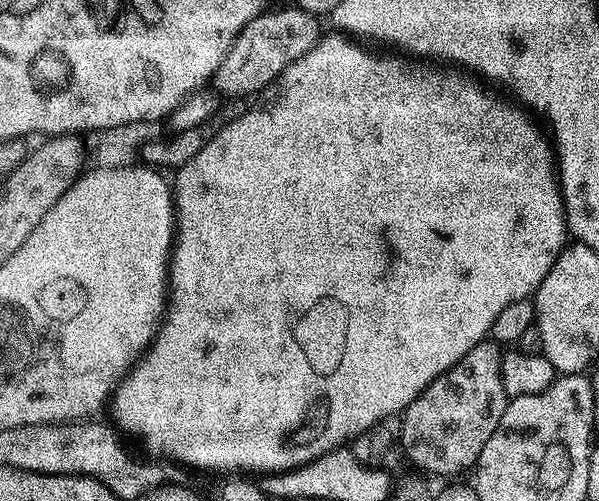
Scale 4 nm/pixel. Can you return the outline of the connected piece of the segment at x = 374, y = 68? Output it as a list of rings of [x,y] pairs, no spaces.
[[[335,33],[335,34],[336,34],[336,35],[328,35],[328,34],[325,34],[325,35],[324,35],[324,36],[323,36],[323,37],[322,37],[322,38],[321,38],[321,39],[320,39],[320,40],[319,40],[319,41],[318,41],[318,42],[317,42],[317,43],[315,43],[315,44],[314,44],[314,46],[312,46],[312,47],[311,47],[311,49],[309,49],[309,51],[308,51],[308,52],[306,52],[306,54],[305,54],[305,55],[303,55],[303,56],[302,56],[302,57],[298,57],[298,61],[294,61],[294,62],[293,62],[293,63],[289,63],[289,65],[288,65],[288,68],[287,68],[287,69],[285,69],[285,71],[284,71],[284,72],[282,72],[282,73],[281,73],[281,74],[280,74],[280,76],[279,76],[279,77],[277,77],[277,78],[276,78],[276,79],[275,79],[275,81],[273,81],[273,82],[272,82],[272,84],[270,84],[270,86],[268,86],[268,87],[265,87],[265,88],[264,88],[264,90],[263,90],[263,92],[262,92],[262,94],[261,94],[261,95],[260,95],[260,96],[259,96],[259,99],[260,99],[260,98],[261,98],[261,99],[260,99],[260,103],[256,103],[256,104],[254,104],[254,105],[253,105],[253,107],[252,107],[252,108],[250,108],[250,109],[249,109],[249,111],[244,111],[244,112],[242,112],[242,113],[241,113],[241,115],[240,115],[240,116],[238,116],[238,117],[237,117],[237,119],[232,119],[232,120],[230,120],[230,121],[229,121],[229,123],[228,123],[228,124],[226,124],[226,125],[225,125],[225,127],[224,127],[224,128],[222,128],[222,129],[221,129],[221,131],[220,131],[220,132],[218,132],[218,133],[217,133],[217,135],[216,135],[216,136],[214,136],[214,137],[213,137],[213,139],[208,139],[208,140],[206,140],[206,141],[205,141],[205,143],[204,143],[204,144],[202,144],[202,145],[201,145],[201,144],[199,144],[199,146],[197,146],[197,147],[196,147],[196,152],[195,152],[195,153],[194,153],[194,157],[190,157],[190,161],[186,161],[186,162],[185,162],[185,163],[184,163],[184,164],[183,164],[183,165],[182,165],[182,166],[181,166],[181,167],[179,167],[179,168],[178,168],[178,170],[177,170],[177,171],[176,171],[176,172],[175,172],[175,175],[176,175],[176,183],[175,183],[175,179],[174,179],[174,242],[173,242],[173,244],[172,244],[172,248],[171,248],[171,250],[170,250],[170,258],[169,258],[169,260],[168,260],[168,267],[167,267],[167,270],[166,270],[166,279],[167,279],[167,282],[168,282],[168,283],[169,283],[169,284],[170,284],[170,302],[169,302],[169,303],[168,303],[168,304],[167,304],[167,307],[166,307],[166,310],[165,310],[165,311],[164,311],[164,312],[163,312],[163,315],[162,315],[162,322],[161,322],[161,323],[160,323],[160,324],[159,324],[159,326],[157,326],[157,327],[156,327],[156,329],[155,329],[155,331],[154,331],[154,334],[153,334],[153,336],[152,336],[152,338],[151,338],[151,340],[150,340],[150,342],[149,342],[149,343],[148,343],[148,344],[147,344],[147,347],[146,347],[146,350],[145,350],[145,351],[144,351],[144,352],[143,352],[143,354],[141,354],[141,355],[140,355],[140,356],[139,356],[139,358],[137,358],[137,359],[136,359],[136,360],[135,360],[135,362],[133,362],[133,363],[132,363],[132,364],[131,364],[131,367],[130,367],[130,370],[129,370],[129,371],[128,371],[128,372],[127,372],[127,374],[125,374],[125,375],[124,375],[124,376],[123,376],[123,378],[121,378],[121,379],[120,379],[120,380],[119,380],[119,382],[117,382],[117,383],[116,383],[116,384],[115,384],[115,387],[114,387],[114,390],[113,390],[113,391],[112,391],[112,392],[111,392],[111,395],[110,395],[110,403],[111,403],[111,399],[112,399],[112,419],[113,419],[113,420],[112,420],[112,419],[111,419],[111,422],[112,422],[112,423],[113,423],[113,424],[115,424],[115,426],[116,426],[116,427],[117,427],[117,428],[119,428],[119,430],[120,430],[120,431],[121,431],[121,432],[123,432],[123,434],[124,434],[124,431],[125,431],[125,433],[126,433],[126,434],[128,434],[128,435],[141,435],[141,437],[142,437],[142,438],[144,438],[144,447],[145,447],[145,449],[146,449],[146,450],[148,450],[148,451],[149,451],[149,453],[150,453],[150,454],[152,454],[152,455],[161,455],[161,457],[162,457],[162,458],[164,458],[164,459],[173,459],[173,461],[174,461],[174,462],[176,462],[176,463],[181,463],[181,465],[182,465],[182,466],[184,466],[184,467],[197,467],[197,469],[198,469],[198,470],[200,470],[200,471],[234,471],[234,472],[230,472],[230,473],[248,473],[248,472],[244,472],[244,471],[253,471],[253,473],[254,473],[254,474],[256,474],[256,475],[254,475],[254,474],[252,474],[252,475],[253,475],[253,476],[256,476],[256,477],[263,477],[263,476],[266,476],[266,475],[274,475],[274,474],[277,474],[277,473],[279,473],[279,472],[281,472],[281,471],[293,471],[293,470],[294,470],[294,469],[295,469],[295,467],[301,467],[301,466],[302,466],[302,465],[306,465],[306,464],[307,464],[307,463],[309,463],[309,462],[310,462],[310,461],[314,461],[314,460],[315,460],[315,459],[317,459],[317,458],[318,458],[318,457],[322,457],[322,456],[323,456],[323,455],[325,455],[325,454],[326,454],[326,453],[330,453],[330,452],[331,452],[331,451],[335,451],[335,450],[337,450],[337,449],[340,449],[340,448],[343,448],[343,447],[344,447],[344,446],[345,446],[345,445],[348,445],[348,444],[351,444],[351,442],[352,442],[352,440],[353,440],[353,439],[356,439],[356,438],[357,438],[357,437],[359,437],[359,436],[360,436],[360,435],[361,435],[361,434],[362,434],[362,433],[366,433],[366,429],[370,429],[370,425],[374,425],[374,424],[375,424],[375,423],[377,423],[377,422],[378,422],[378,421],[382,421],[382,420],[383,420],[383,419],[385,419],[385,418],[386,418],[386,417],[390,417],[390,416],[391,416],[391,415],[400,415],[400,414],[401,414],[401,412],[403,412],[403,410],[404,410],[404,408],[405,408],[405,407],[408,407],[408,406],[409,406],[409,405],[411,405],[411,403],[413,403],[413,402],[414,402],[414,400],[415,400],[415,399],[416,399],[416,398],[418,398],[418,397],[419,397],[419,396],[420,396],[420,395],[421,395],[421,393],[423,393],[423,391],[425,391],[425,389],[427,389],[427,388],[428,388],[428,387],[429,387],[429,386],[430,386],[430,384],[432,384],[432,383],[433,383],[433,382],[434,382],[434,380],[436,380],[436,379],[437,379],[437,378],[438,378],[438,377],[439,377],[439,375],[441,375],[441,374],[442,374],[442,373],[446,373],[446,372],[447,372],[447,371],[448,371],[448,370],[449,370],[449,369],[450,369],[450,368],[452,368],[452,367],[453,367],[453,366],[454,366],[454,365],[458,365],[458,361],[462,361],[462,357],[466,357],[466,353],[470,353],[470,349],[474,349],[474,345],[478,345],[478,344],[479,344],[479,343],[483,343],[483,342],[485,342],[485,340],[487,340],[487,339],[488,339],[488,338],[489,338],[489,335],[490,335],[490,332],[491,332],[491,329],[492,329],[492,326],[493,326],[493,325],[494,325],[494,317],[498,317],[498,313],[502,313],[502,309],[506,309],[506,305],[514,305],[514,301],[522,301],[522,300],[523,300],[523,299],[526,299],[526,298],[529,298],[529,296],[531,296],[531,295],[532,295],[532,294],[533,294],[533,293],[535,293],[535,292],[536,292],[536,290],[538,290],[538,289],[539,289],[539,288],[540,288],[540,286],[541,286],[541,285],[542,285],[542,281],[543,281],[543,280],[544,280],[544,278],[545,278],[545,277],[546,277],[546,273],[550,273],[550,265],[554,265],[554,261],[558,261],[558,257],[559,257],[559,256],[560,256],[560,255],[561,255],[561,254],[562,254],[562,252],[564,252],[564,249],[565,249],[565,246],[566,246],[566,244],[567,244],[567,243],[568,243],[568,242],[569,242],[569,239],[570,239],[570,232],[569,232],[569,229],[568,229],[568,221],[567,221],[567,219],[565,219],[565,218],[564,218],[564,197],[563,197],[563,195],[561,195],[561,194],[560,194],[560,181],[559,181],[559,178],[558,178],[558,160],[557,160],[557,158],[556,158],[556,156],[555,156],[555,154],[554,154],[554,147],[553,147],[553,144],[552,144],[552,143],[551,143],[551,142],[550,142],[550,139],[549,139],[549,136],[548,136],[548,135],[547,135],[547,134],[545,134],[545,132],[544,132],[544,135],[545,135],[545,136],[544,136],[544,135],[543,135],[543,133],[542,133],[542,132],[540,132],[540,127],[539,127],[539,125],[538,125],[538,124],[536,124],[536,123],[535,123],[535,121],[536,121],[536,122],[537,122],[537,120],[536,120],[536,119],[535,119],[535,118],[533,118],[533,116],[532,116],[532,115],[531,115],[531,114],[529,114],[529,112],[528,112],[528,111],[527,111],[527,110],[525,110],[525,108],[524,108],[524,107],[523,107],[523,106],[520,106],[520,105],[517,105],[517,107],[515,107],[515,105],[514,105],[514,104],[512,104],[512,103],[511,103],[511,101],[510,101],[510,100],[508,100],[508,99],[503,99],[503,97],[502,97],[502,96],[500,96],[500,95],[495,95],[495,93],[494,93],[494,92],[492,92],[492,91],[487,91],[487,89],[486,89],[486,88],[484,88],[484,87],[483,87],[483,85],[482,85],[482,84],[480,84],[480,83],[479,83],[479,82],[481,82],[481,80],[480,80],[480,79],[479,79],[479,78],[476,78],[476,77],[473,77],[473,76],[472,76],[472,75],[471,75],[471,74],[469,74],[469,72],[468,72],[468,71],[467,71],[467,70],[464,70],[464,69],[453,69],[453,68],[452,68],[452,67],[451,67],[451,66],[448,66],[448,65],[442,65],[442,66],[446,66],[446,67],[427,67],[427,65],[426,65],[426,64],[424,64],[424,63],[415,63],[415,61],[414,61],[414,60],[412,60],[412,59],[415,59],[415,58],[412,58],[412,57],[402,57],[402,58],[406,58],[406,59],[399,59],[399,57],[398,57],[398,56],[396,56],[396,55],[375,55],[375,53],[374,53],[374,52],[372,52],[372,51],[367,51],[367,49],[366,49],[366,48],[364,48],[364,47],[359,47],[359,45],[358,45],[358,44],[356,44],[356,43],[359,43],[359,42],[357,42],[357,40],[356,40],[356,39],[355,39],[355,38],[352,38],[352,37],[349,37],[349,36],[348,36],[348,35],[347,35],[347,34],[344,34],[344,33]]]

